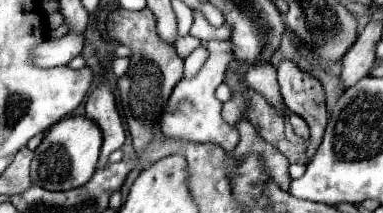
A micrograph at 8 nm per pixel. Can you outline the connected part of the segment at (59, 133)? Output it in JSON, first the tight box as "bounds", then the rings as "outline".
{"bounds":[31,117,101,191],"outline":[[[85,117],[61,119],[47,131],[41,145],[37,147],[31,163],[31,179],[35,185],[47,191],[69,191],[81,187],[93,177],[97,169],[99,149],[101,149],[101,131],[95,123],[89,123],[89,119]]]}

